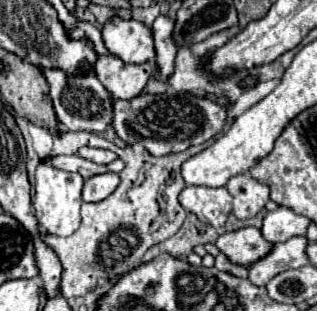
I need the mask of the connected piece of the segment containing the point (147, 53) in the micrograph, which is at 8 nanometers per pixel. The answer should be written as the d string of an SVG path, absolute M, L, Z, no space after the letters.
M113 16L103 24L101 34L105 48L127 64L143 64L155 58L153 32L143 22Z

